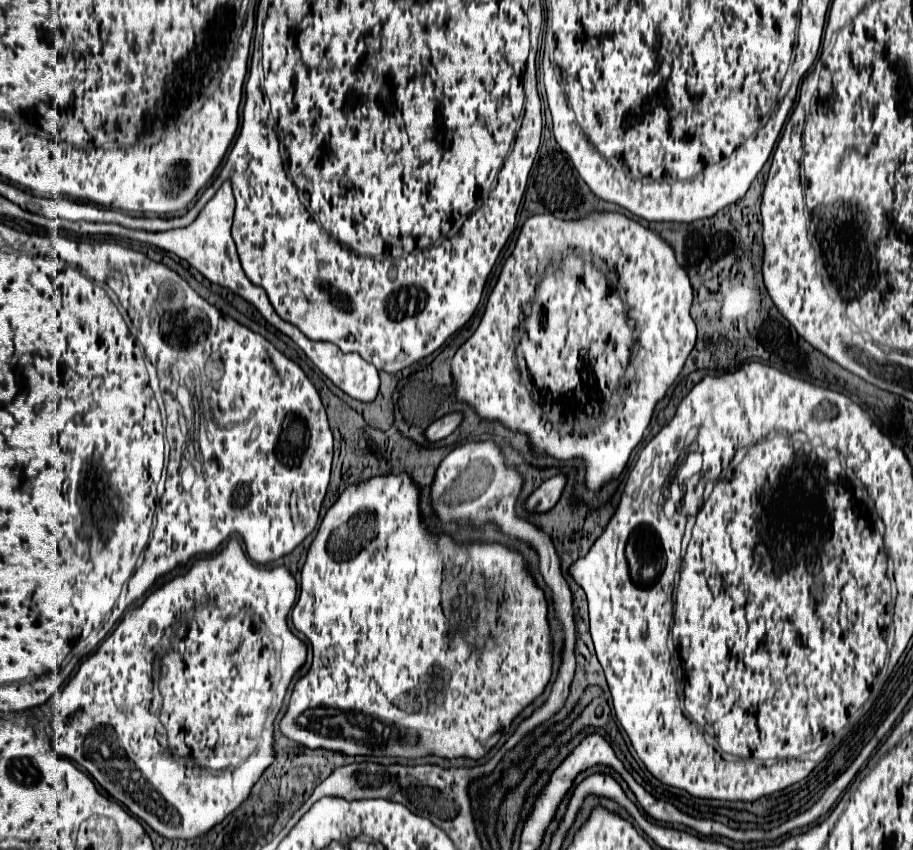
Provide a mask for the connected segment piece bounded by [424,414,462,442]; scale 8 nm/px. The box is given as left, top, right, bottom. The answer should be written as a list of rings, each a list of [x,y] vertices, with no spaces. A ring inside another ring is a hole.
[[[448,414],[448,416],[440,418],[440,420],[436,420],[434,424],[430,424],[430,426],[424,430],[424,438],[426,438],[428,442],[442,440],[442,438],[446,438],[448,434],[454,432],[454,428],[460,424],[460,420],[462,420],[460,414]]]

